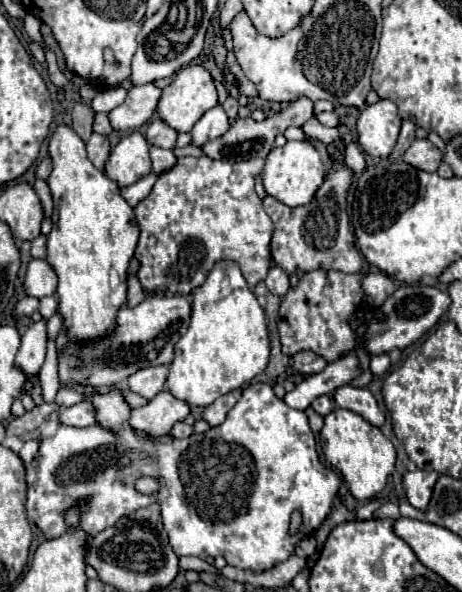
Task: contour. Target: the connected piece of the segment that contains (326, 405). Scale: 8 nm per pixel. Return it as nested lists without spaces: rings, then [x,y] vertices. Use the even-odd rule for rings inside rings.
[[[319,396],[319,398],[313,400],[311,408],[313,408],[317,414],[327,416],[327,414],[333,410],[333,404],[331,404],[331,398],[329,398],[329,396]]]

